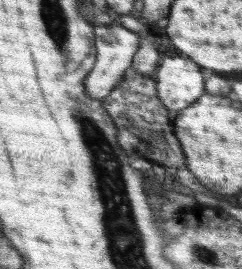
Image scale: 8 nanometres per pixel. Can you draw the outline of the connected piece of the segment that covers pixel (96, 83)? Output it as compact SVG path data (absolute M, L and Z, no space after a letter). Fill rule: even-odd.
M116 23L110 25L96 24L94 26L96 61L94 61L92 71L84 79L85 93L90 97L98 97L100 100L108 97L124 81L124 73L128 67L131 67L134 54L138 51L138 45L140 45L140 38L134 31L130 31L126 27L122 27L122 25L116 25Z

